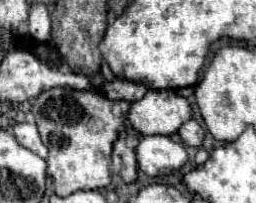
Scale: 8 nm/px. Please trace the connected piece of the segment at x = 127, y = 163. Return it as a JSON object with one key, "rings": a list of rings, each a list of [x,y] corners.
{"rings":[[[119,136],[119,138],[115,140],[115,144],[113,144],[111,170],[113,170],[115,174],[119,174],[125,182],[135,182],[135,178],[137,178],[135,152],[125,146],[125,138],[123,138],[123,136]]]}

